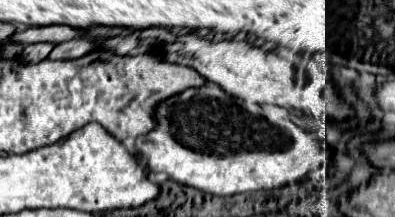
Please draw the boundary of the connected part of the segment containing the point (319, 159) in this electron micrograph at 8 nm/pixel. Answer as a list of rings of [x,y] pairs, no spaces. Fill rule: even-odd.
[[[220,86],[188,88],[182,94],[160,102],[156,108],[156,122],[158,126],[152,132],[136,138],[136,146],[146,158],[150,172],[164,172],[180,184],[216,196],[284,188],[292,182],[304,180],[310,172],[316,170],[326,176],[326,166],[332,160],[332,152],[324,148],[320,140],[314,140],[304,128],[296,126],[286,110],[246,104],[244,100],[224,92]]]

